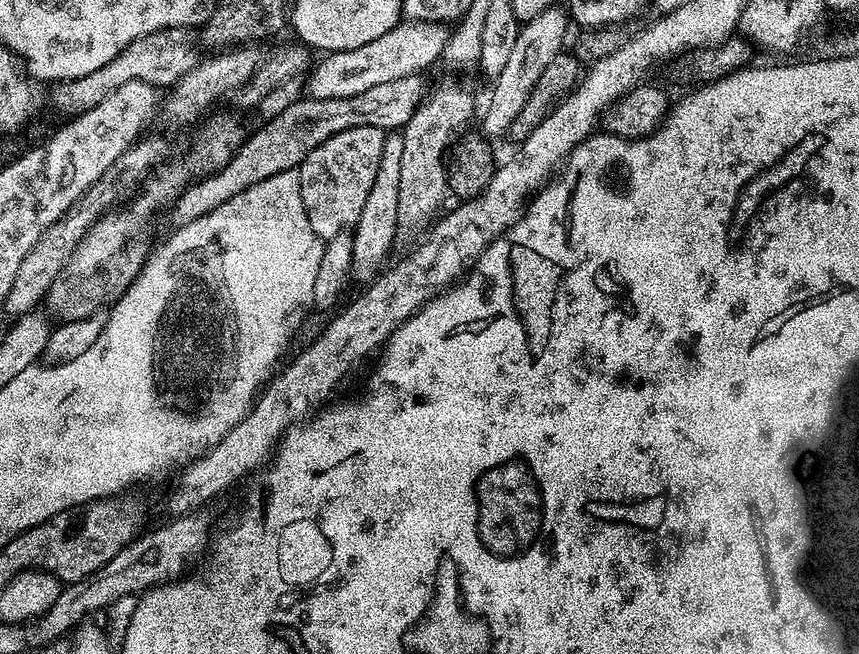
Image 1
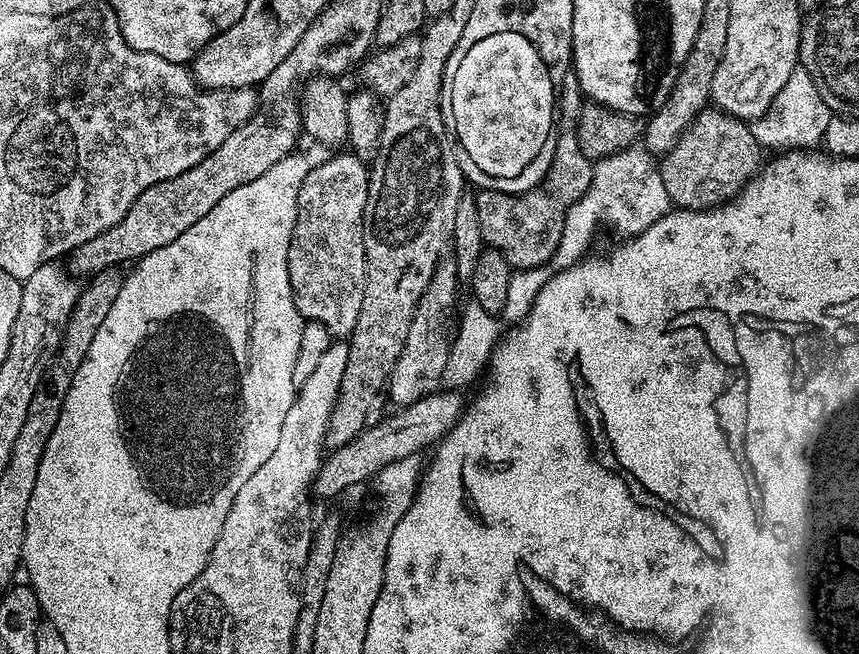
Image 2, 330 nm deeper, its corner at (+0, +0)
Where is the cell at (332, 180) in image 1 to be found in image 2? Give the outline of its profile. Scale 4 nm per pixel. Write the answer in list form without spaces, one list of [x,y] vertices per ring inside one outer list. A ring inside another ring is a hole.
[[[332,154],[329,160],[324,160],[317,163],[310,170],[310,174],[306,176],[306,182],[302,182],[302,190],[298,190],[298,206],[296,207],[296,221],[294,222],[294,230],[292,231],[292,237],[290,238],[290,250],[288,251],[288,273],[290,274],[290,286],[292,287],[292,293],[294,294],[294,302],[298,306],[300,315],[304,317],[305,321],[313,320],[318,322],[326,328],[328,333],[334,338],[347,338],[351,336],[354,330],[354,322],[358,322],[358,310],[362,310],[362,294],[364,293],[364,287],[366,286],[366,250],[364,249],[364,211],[366,210],[366,202],[368,201],[368,174],[370,171],[369,165],[365,161],[361,160],[359,156],[355,154],[347,154],[348,156],[336,156],[340,154]]]

